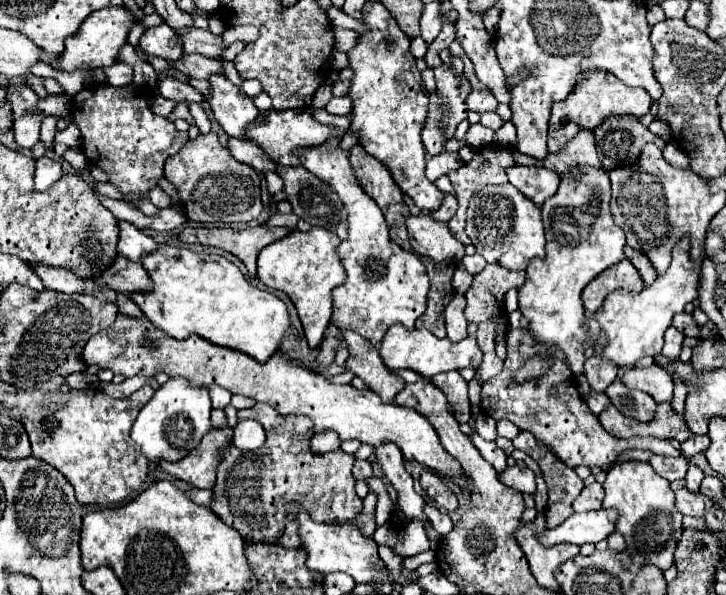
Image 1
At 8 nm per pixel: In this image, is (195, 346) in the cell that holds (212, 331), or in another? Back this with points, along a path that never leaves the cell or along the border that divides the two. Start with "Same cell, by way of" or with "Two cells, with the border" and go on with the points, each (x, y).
Two cells, with the border (160, 330), (164, 331), (164, 334), (180, 340), (186, 339), (190, 334), (197, 334), (199, 337), (215, 343), (215, 345), (228, 347), (245, 354)

